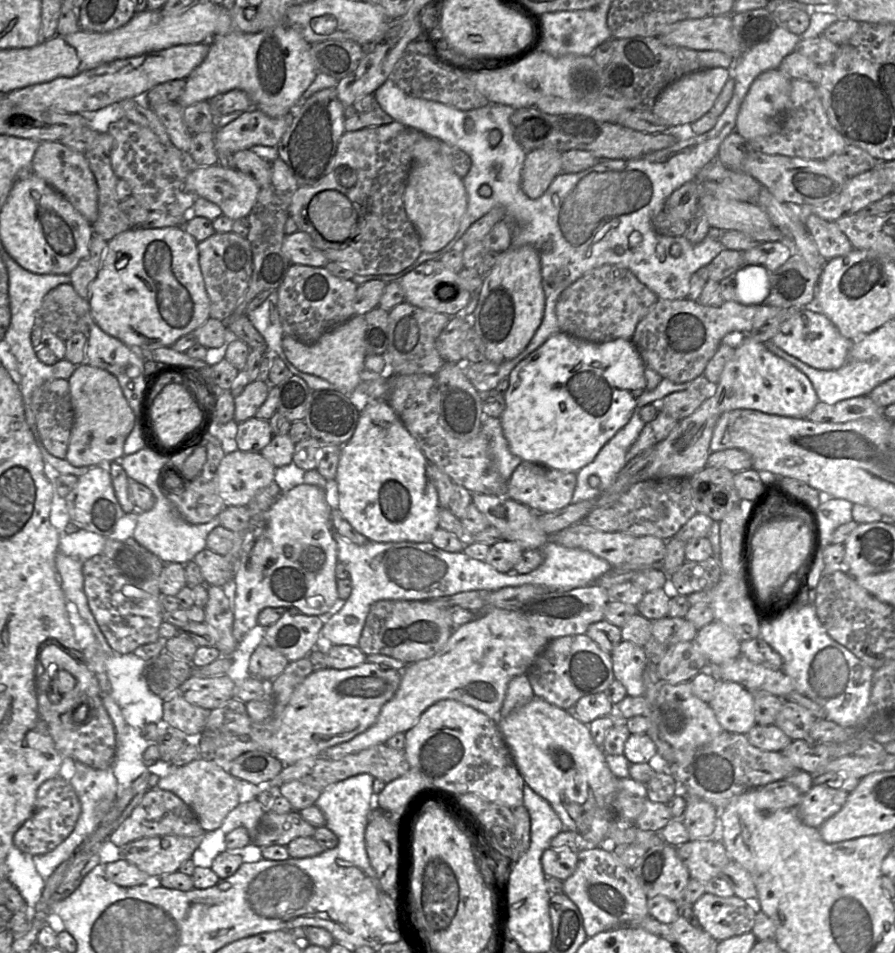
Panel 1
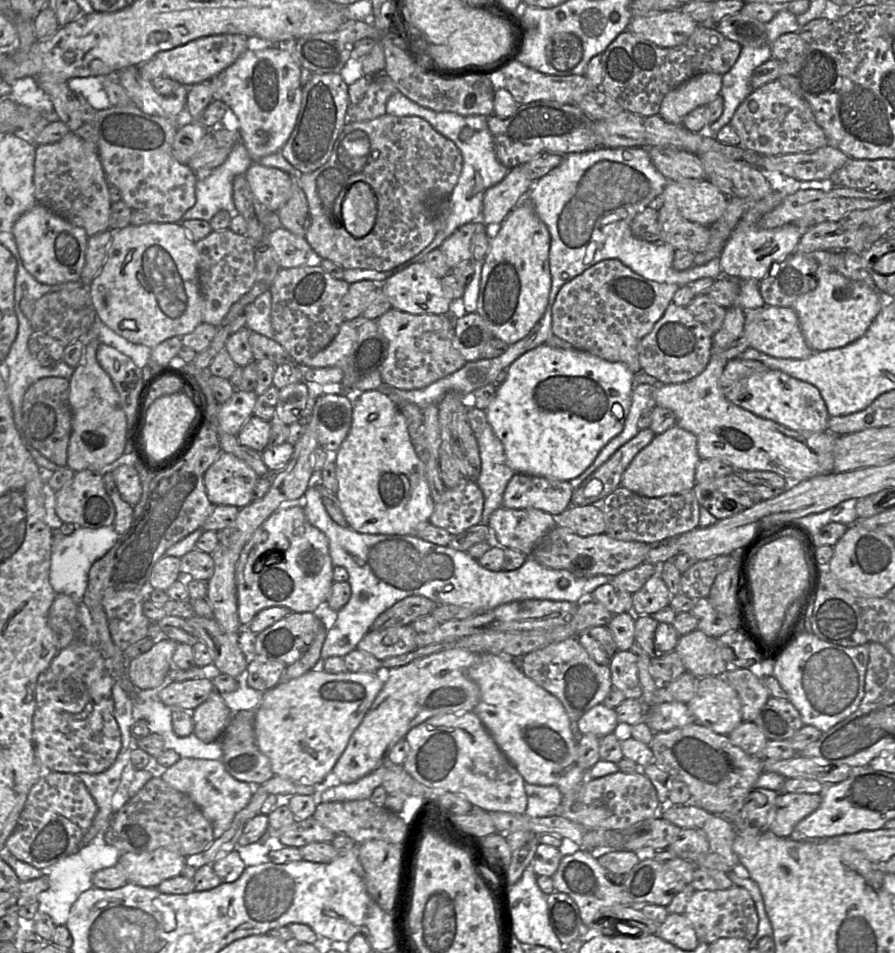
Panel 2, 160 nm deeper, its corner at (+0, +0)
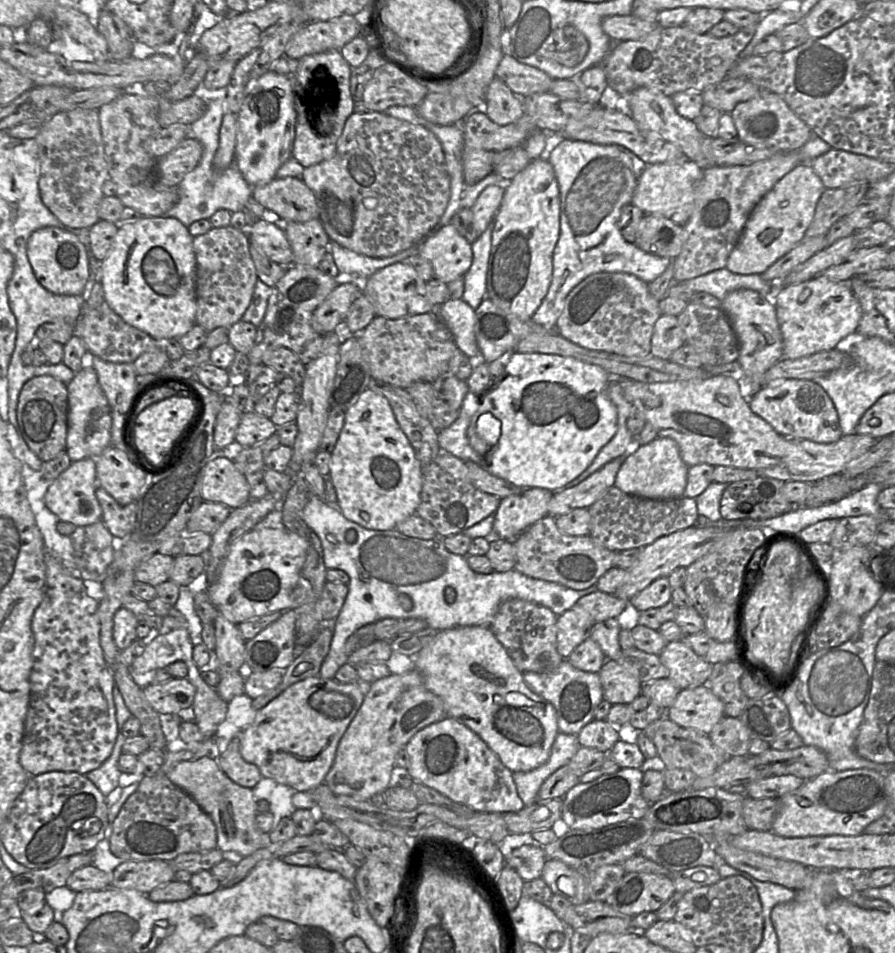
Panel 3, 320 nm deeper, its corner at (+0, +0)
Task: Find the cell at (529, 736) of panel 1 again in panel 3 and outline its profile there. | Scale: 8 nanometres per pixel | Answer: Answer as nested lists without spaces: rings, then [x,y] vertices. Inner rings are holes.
[[[460,626],[438,631],[436,636],[414,655],[414,666],[414,670],[422,676],[426,688],[442,700],[447,717],[458,720],[475,732],[510,771],[531,771],[548,760],[554,740],[559,733],[556,710],[550,702],[528,688],[524,682],[523,673],[517,669],[489,626]]]

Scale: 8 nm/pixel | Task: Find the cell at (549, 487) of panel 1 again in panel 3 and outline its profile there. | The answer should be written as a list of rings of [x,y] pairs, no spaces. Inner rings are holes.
[[[543,488],[525,489],[520,495],[511,495],[500,501],[494,513],[493,531],[502,540],[513,541],[538,520],[548,515],[548,503],[554,492]]]

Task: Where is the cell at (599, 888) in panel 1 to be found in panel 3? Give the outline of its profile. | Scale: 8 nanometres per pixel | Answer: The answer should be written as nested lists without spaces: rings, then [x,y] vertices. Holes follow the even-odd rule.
[[[547,859],[541,878],[547,883],[553,894],[563,896],[573,905],[589,901],[586,876],[560,860]]]

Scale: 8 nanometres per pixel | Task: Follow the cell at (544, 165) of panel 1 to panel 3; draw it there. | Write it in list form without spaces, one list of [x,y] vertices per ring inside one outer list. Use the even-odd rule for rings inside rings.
[[[505,183],[500,185],[490,185],[486,187],[478,196],[472,206],[473,224],[478,235],[481,235],[490,222],[496,216],[505,191]]]

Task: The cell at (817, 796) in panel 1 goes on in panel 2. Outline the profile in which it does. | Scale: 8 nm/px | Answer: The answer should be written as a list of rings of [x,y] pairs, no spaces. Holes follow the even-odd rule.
[[[779,793],[769,812],[767,830],[779,837],[794,834],[796,825],[821,804],[820,794]]]

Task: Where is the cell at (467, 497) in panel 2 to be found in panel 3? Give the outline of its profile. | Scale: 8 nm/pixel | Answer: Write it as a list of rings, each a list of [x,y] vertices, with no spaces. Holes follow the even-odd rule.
[[[441,450],[435,459],[422,466],[422,489],[416,514],[435,528],[438,537],[446,538],[462,533],[491,514],[500,506],[498,497],[475,488],[464,461]]]

